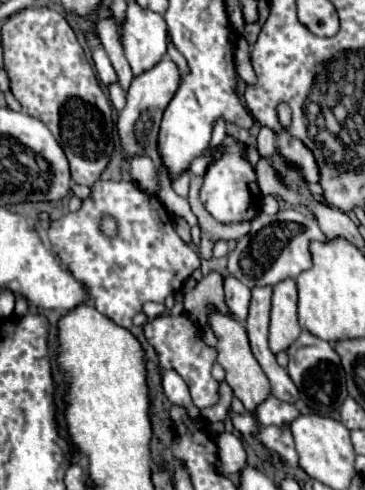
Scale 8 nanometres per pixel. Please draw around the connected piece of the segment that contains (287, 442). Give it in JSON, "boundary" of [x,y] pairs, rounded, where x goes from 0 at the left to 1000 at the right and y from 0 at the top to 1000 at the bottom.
{"boundary":[[[778,867],[718,871],[718,880],[707,884],[701,896],[718,900],[740,920],[756,920],[762,929],[773,929],[795,953],[816,953],[816,929],[811,929],[800,884],[789,871],[778,871]]]}

